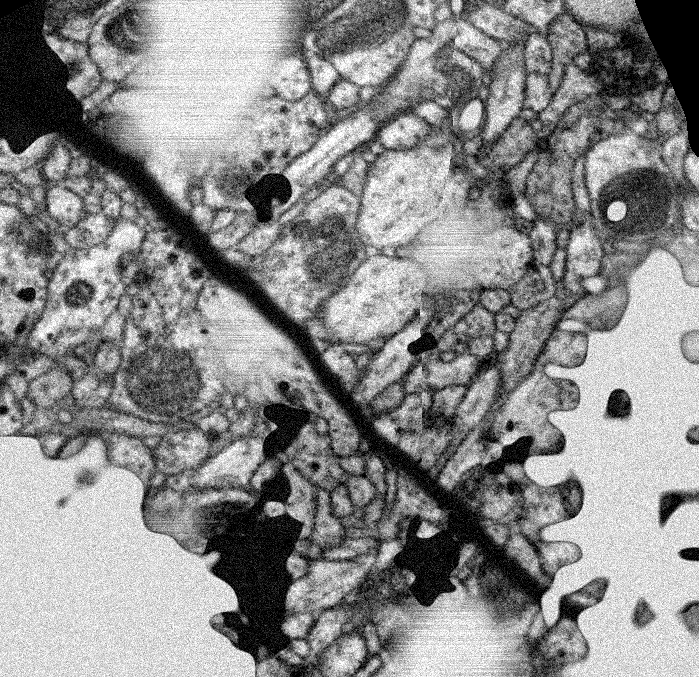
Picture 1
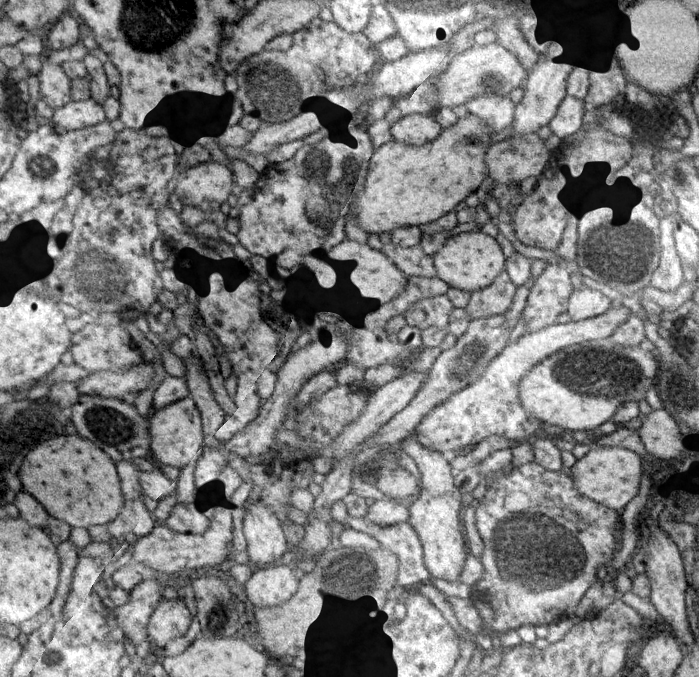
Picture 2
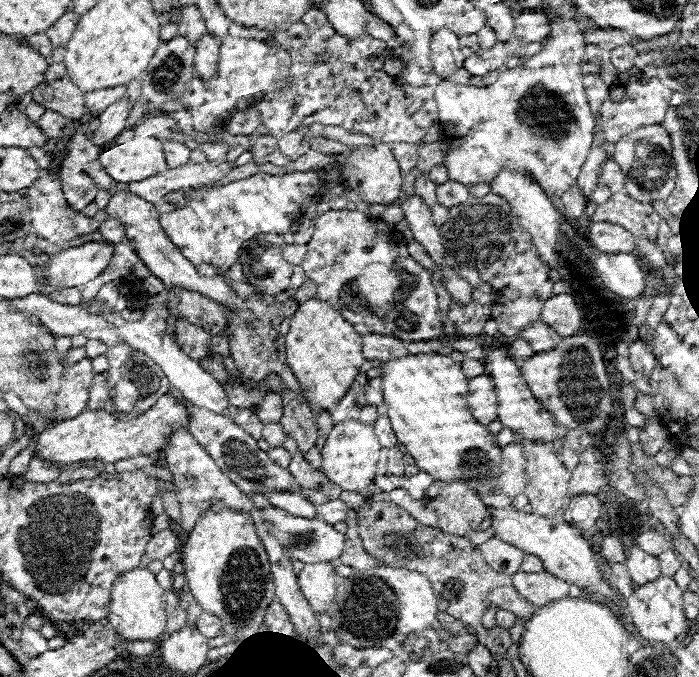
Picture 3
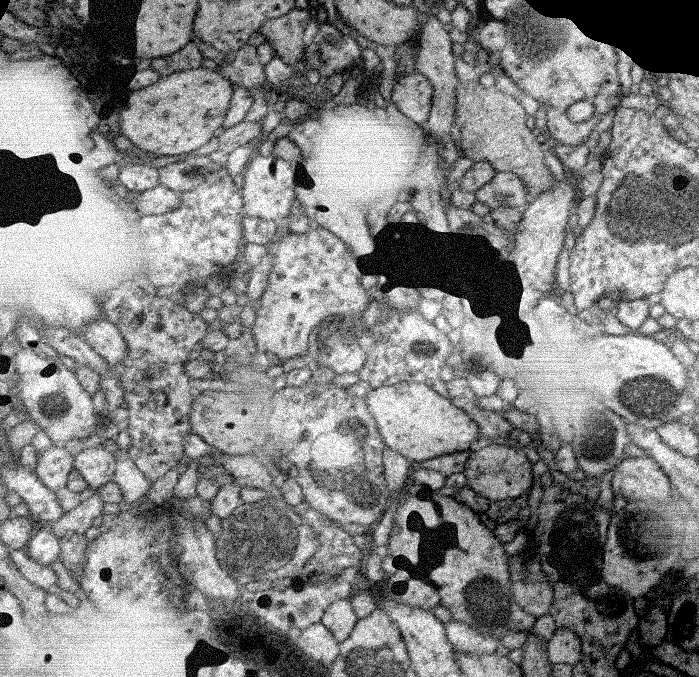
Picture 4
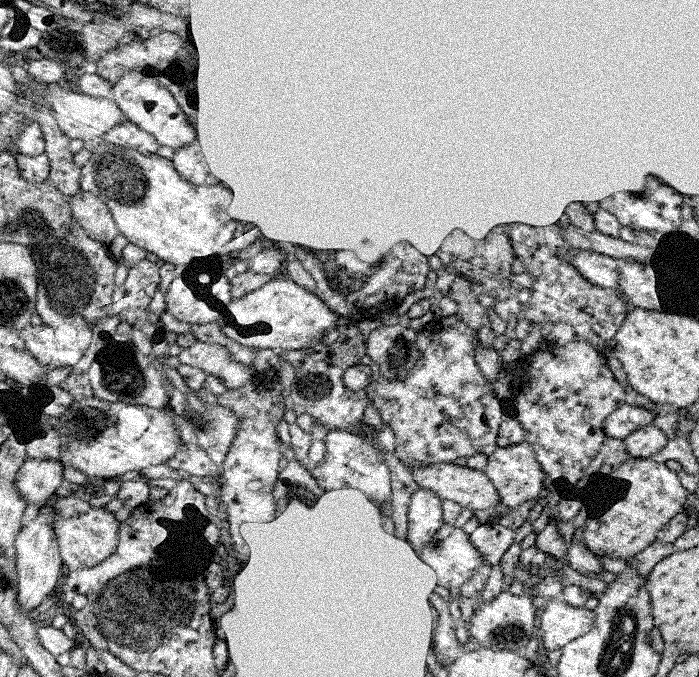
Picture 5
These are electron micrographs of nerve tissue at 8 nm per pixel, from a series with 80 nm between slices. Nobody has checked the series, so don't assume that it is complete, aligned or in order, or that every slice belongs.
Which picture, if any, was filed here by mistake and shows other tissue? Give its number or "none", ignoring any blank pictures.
none

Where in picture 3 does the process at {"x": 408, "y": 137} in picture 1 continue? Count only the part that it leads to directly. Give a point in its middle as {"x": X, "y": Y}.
{"x": 483, "y": 403}

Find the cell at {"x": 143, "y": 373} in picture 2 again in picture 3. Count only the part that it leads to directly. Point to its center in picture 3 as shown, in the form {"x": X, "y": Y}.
{"x": 205, "y": 60}

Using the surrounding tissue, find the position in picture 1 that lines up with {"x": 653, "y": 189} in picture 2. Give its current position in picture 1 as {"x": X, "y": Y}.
{"x": 648, "y": 128}

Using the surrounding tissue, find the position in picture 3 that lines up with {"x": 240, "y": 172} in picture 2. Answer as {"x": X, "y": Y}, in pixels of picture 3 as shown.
{"x": 394, "y": 208}

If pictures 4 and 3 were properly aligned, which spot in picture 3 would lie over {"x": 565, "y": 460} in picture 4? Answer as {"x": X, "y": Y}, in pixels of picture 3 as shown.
{"x": 325, "y": 511}

